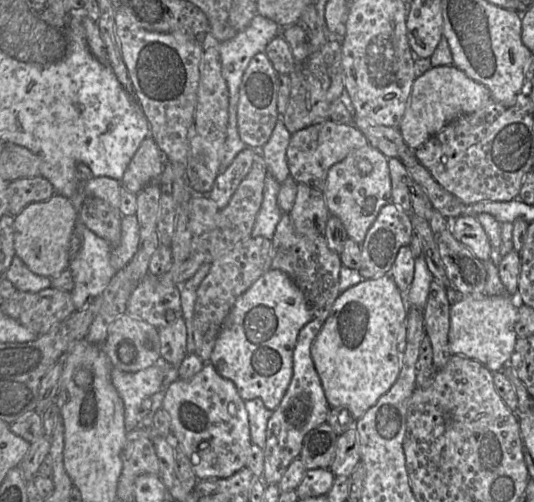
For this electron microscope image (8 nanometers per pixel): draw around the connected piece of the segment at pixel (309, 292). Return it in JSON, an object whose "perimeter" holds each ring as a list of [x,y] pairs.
{"perimeter":[[[289,213],[282,214],[271,239],[271,267],[285,272],[302,291],[312,311],[313,318],[325,322],[339,296],[341,268],[339,255],[329,248],[325,235],[306,236],[299,234]]]}

